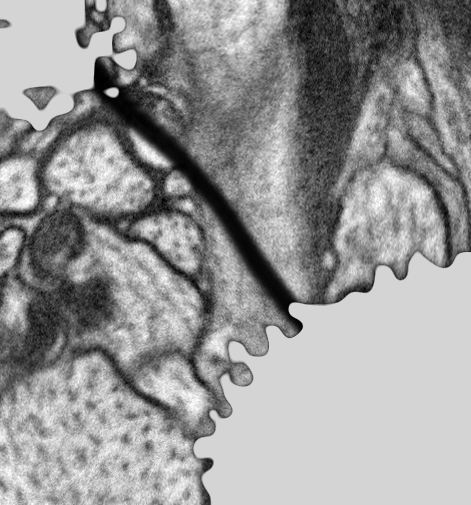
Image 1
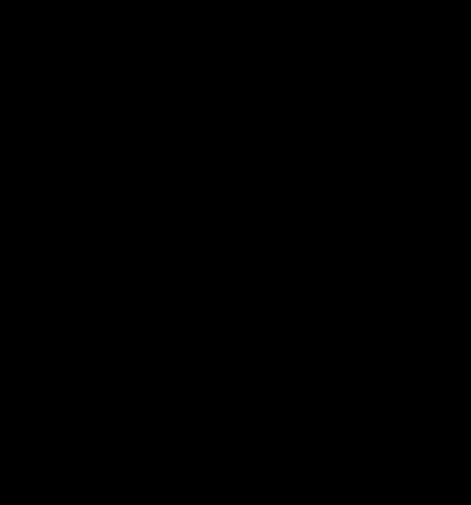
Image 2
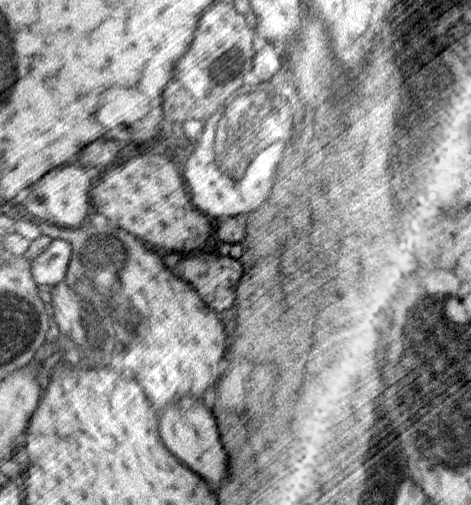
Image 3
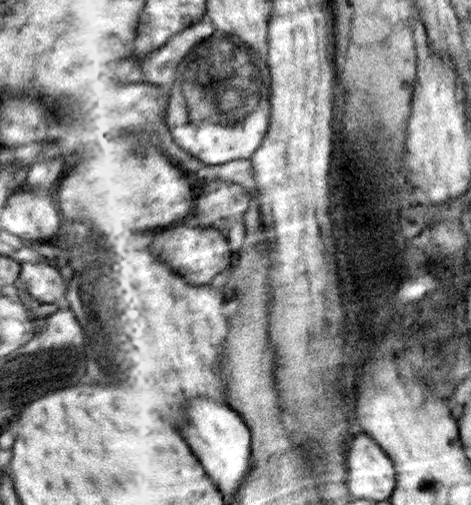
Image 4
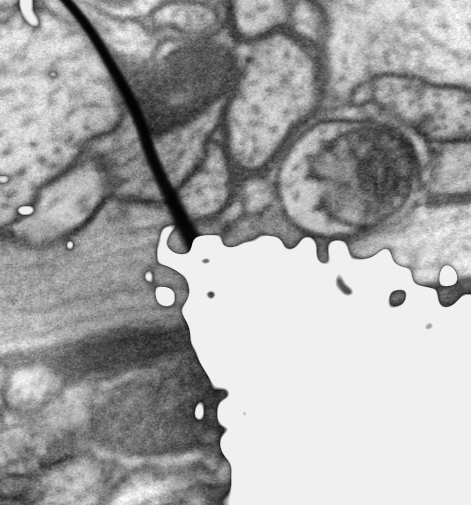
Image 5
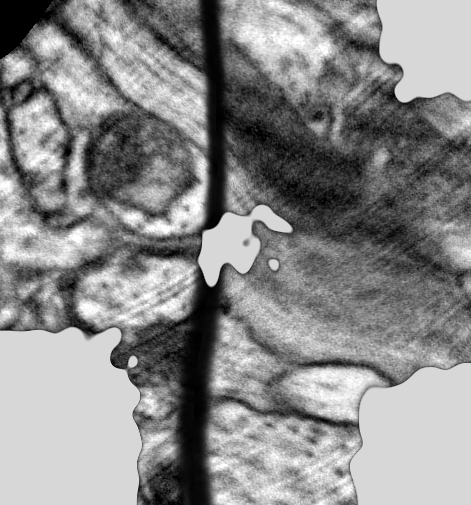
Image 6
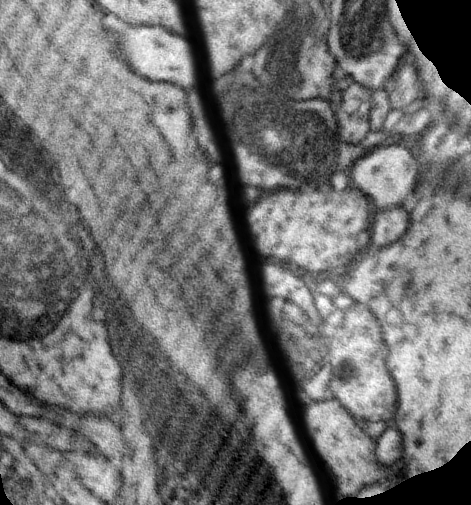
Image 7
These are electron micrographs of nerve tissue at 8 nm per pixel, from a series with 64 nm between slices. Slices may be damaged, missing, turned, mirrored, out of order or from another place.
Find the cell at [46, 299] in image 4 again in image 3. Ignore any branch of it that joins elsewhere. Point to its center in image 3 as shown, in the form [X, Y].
[50, 268]

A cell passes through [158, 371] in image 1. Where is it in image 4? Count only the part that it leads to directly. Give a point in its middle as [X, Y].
[223, 441]

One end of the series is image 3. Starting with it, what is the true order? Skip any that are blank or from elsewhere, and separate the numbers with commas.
3, 1, 7, 5, 6, 4

